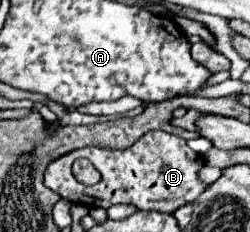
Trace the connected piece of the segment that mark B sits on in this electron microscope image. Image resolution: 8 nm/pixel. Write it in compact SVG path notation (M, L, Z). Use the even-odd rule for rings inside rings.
M149 131L125 151L85 147L61 155L59 159L51 161L51 165L47 167L45 185L55 193L59 193L63 199L87 207L107 209L117 203L131 203L143 211L173 213L177 207L191 203L207 187L197 179L197 171L201 169L201 165L203 165L201 155L189 149L185 139L171 135L167 131ZM77 157L87 157L97 167L97 171L101 173L99 183L83 185L73 177L71 165Z

